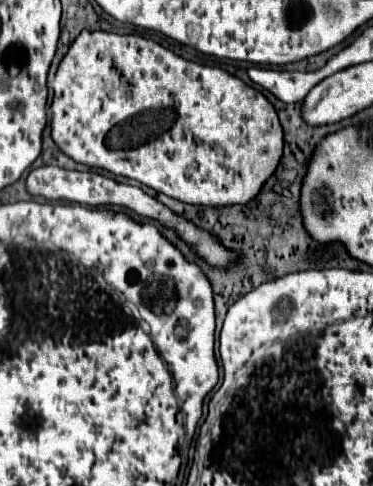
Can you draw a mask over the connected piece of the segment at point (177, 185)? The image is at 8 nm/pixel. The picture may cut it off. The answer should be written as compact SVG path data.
M82 31L76 41L70 45L70 51L62 59L56 77L54 77L54 99L52 99L52 139L54 143L76 163L84 163L90 167L102 167L114 175L122 175L128 179L134 179L154 191L162 191L178 201L194 203L194 205L246 205L256 193L260 191L262 183L276 171L278 161L282 157L282 127L278 121L278 115L274 107L268 103L268 99L256 91L254 87L246 85L238 77L232 77L230 73L198 65L194 61L186 61L172 51L164 49L160 43L152 39L144 39L138 35L116 35L116 33L104 33L104 31Z

